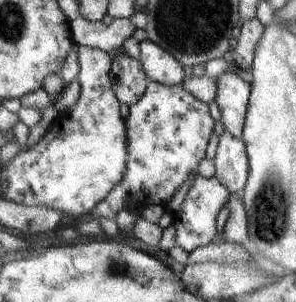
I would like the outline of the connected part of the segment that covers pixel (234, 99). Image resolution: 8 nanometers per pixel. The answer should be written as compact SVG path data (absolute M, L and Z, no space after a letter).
M224 71L215 79L217 91L214 100L221 111L221 123L224 125L225 130L241 140L251 87L232 71Z

